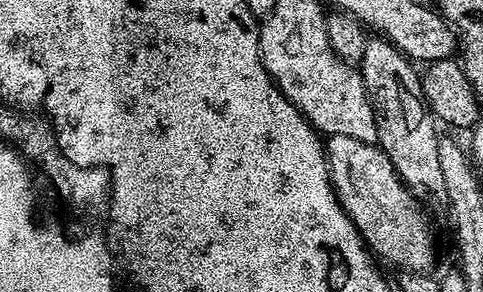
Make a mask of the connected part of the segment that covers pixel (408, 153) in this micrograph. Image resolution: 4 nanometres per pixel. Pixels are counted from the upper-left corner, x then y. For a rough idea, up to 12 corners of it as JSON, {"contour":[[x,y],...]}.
{"contour":[[368,38],[358,68],[378,144],[413,193],[439,194],[441,134],[417,66]]}

